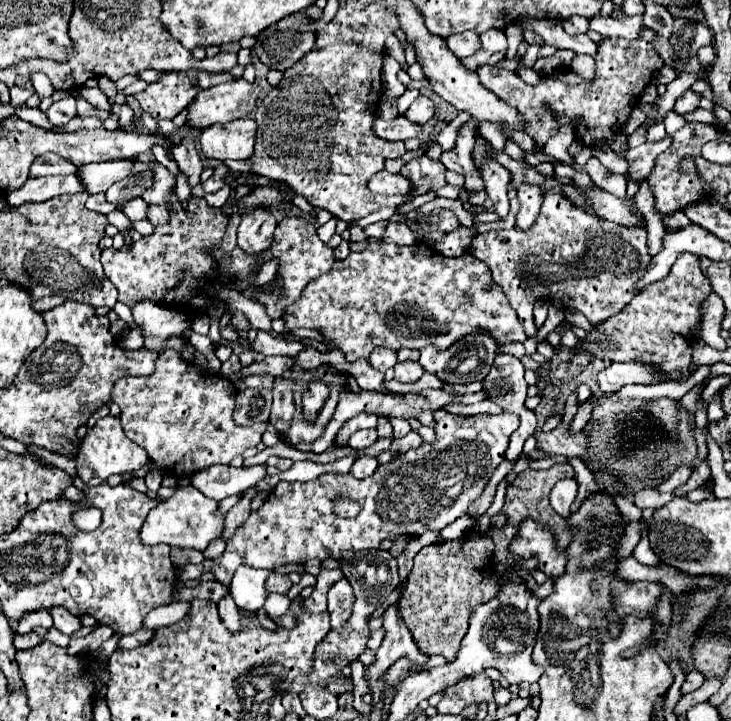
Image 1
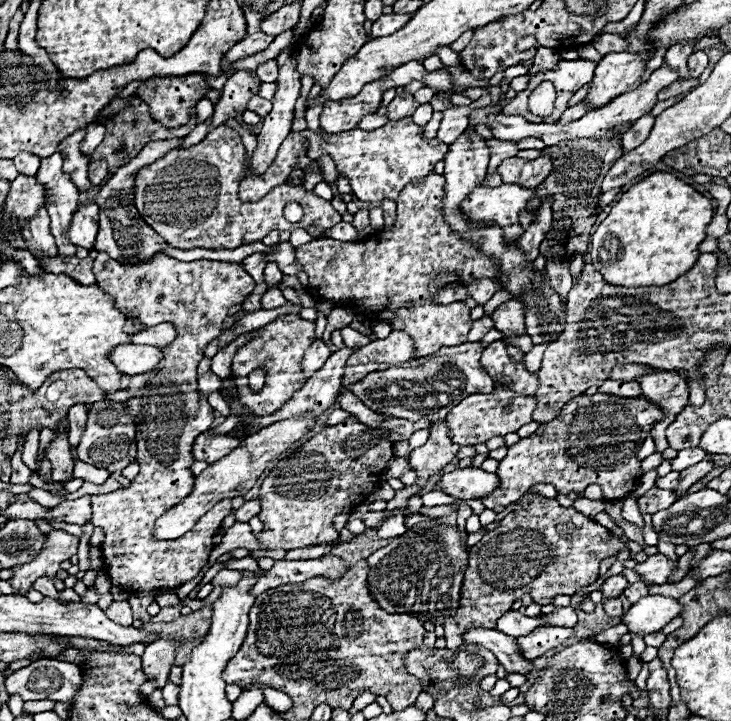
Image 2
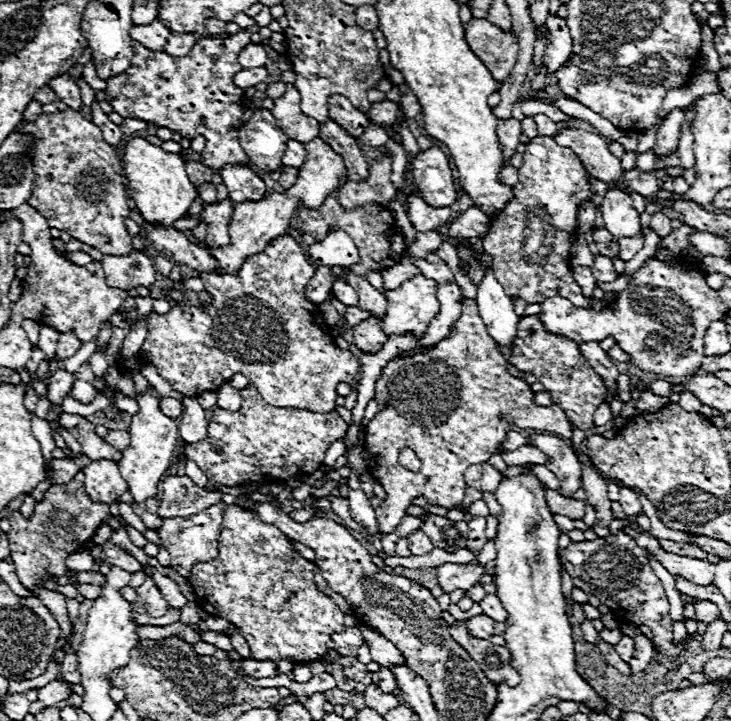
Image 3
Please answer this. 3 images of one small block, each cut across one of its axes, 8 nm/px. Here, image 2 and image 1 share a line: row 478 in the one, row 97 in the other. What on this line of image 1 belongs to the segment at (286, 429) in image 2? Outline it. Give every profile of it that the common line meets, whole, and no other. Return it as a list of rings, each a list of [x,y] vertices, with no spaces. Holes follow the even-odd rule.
[[[242,78],[226,84],[216,84],[200,92],[188,106],[186,122],[192,128],[204,130],[212,124],[226,124],[238,118],[246,118],[254,110],[258,94],[258,84],[250,84]]]

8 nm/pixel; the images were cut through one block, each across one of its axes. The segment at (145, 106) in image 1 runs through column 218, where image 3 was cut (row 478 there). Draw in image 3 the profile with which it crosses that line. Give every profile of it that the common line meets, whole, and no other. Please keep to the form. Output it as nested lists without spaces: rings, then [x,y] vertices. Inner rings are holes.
[[[76,474],[68,484],[50,486],[48,492],[44,494],[44,500],[34,506],[34,514],[30,518],[24,518],[20,512],[10,514],[10,522],[12,522],[12,530],[8,532],[10,550],[12,550],[10,558],[16,564],[16,574],[18,574],[20,582],[30,592],[36,586],[42,586],[40,578],[48,576],[48,574],[66,576],[80,584],[94,584],[94,586],[104,584],[104,576],[100,572],[86,570],[86,572],[71,573],[65,566],[66,558],[72,552],[80,550],[84,546],[84,542],[88,538],[92,538],[94,532],[100,528],[100,522],[110,516],[109,505],[96,504],[86,496],[82,480],[84,480],[84,474]],[[60,512],[66,512],[66,514],[60,514]],[[62,573],[64,574],[62,575]]]

